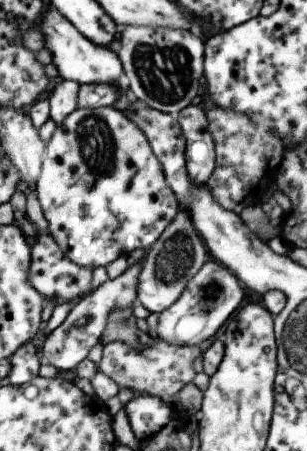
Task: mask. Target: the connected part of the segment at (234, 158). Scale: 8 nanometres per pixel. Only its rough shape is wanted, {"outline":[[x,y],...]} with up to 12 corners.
{"outline":[[249,114],[206,116],[209,197],[240,213],[275,182],[285,147]]}

